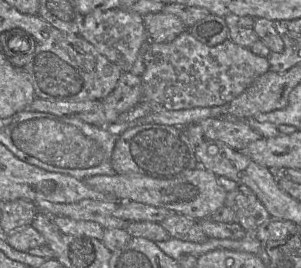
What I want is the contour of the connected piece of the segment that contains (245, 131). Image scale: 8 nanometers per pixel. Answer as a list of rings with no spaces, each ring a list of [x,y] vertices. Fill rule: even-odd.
[[[216,117],[202,120],[199,125],[207,138],[222,141],[240,151],[251,142],[262,138],[246,121],[246,119],[229,121],[222,117]]]

